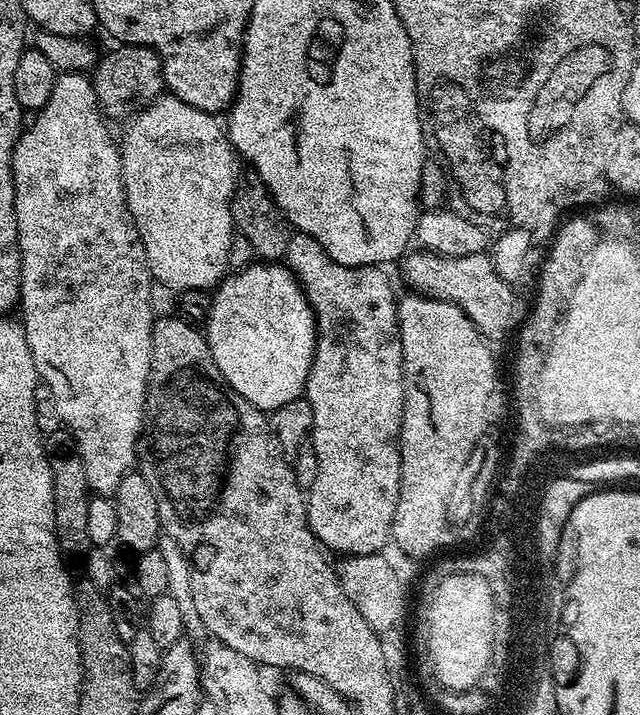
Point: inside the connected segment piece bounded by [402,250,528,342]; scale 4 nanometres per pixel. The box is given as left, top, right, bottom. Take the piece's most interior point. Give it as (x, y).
(471, 282)

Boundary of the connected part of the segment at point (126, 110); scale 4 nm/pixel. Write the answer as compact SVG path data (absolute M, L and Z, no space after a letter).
M120 44L113 52L99 57L98 63L90 76L94 86L96 101L109 121L127 121L140 109L157 100L165 91L164 71L160 56L153 48L141 44Z

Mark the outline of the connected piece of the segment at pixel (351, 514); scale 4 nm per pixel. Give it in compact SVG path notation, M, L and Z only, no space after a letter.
M293 231L283 263L295 274L316 315L316 349L308 375L306 399L312 411L310 443L318 470L314 486L306 490L308 528L329 553L341 552L339 555L344 558L375 556L385 551L384 543L389 543L400 489L404 367L396 313L398 292L392 289L392 280L383 267L375 264L357 268L342 266L305 232Z

